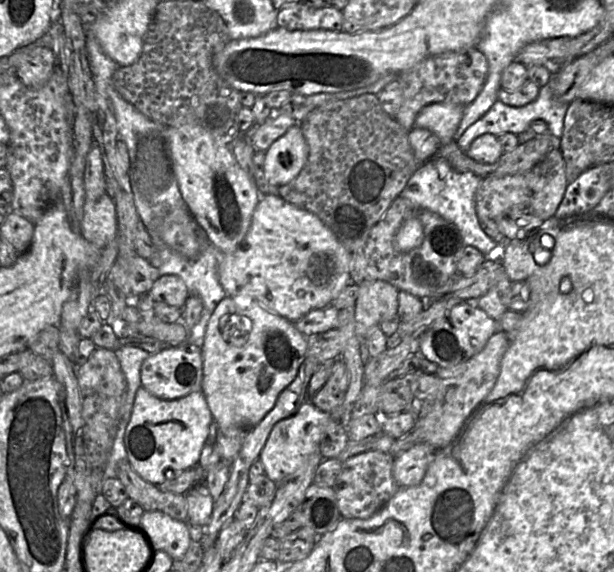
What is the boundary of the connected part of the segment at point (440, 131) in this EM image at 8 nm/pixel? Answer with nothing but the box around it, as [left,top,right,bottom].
[415,104,464,144]

